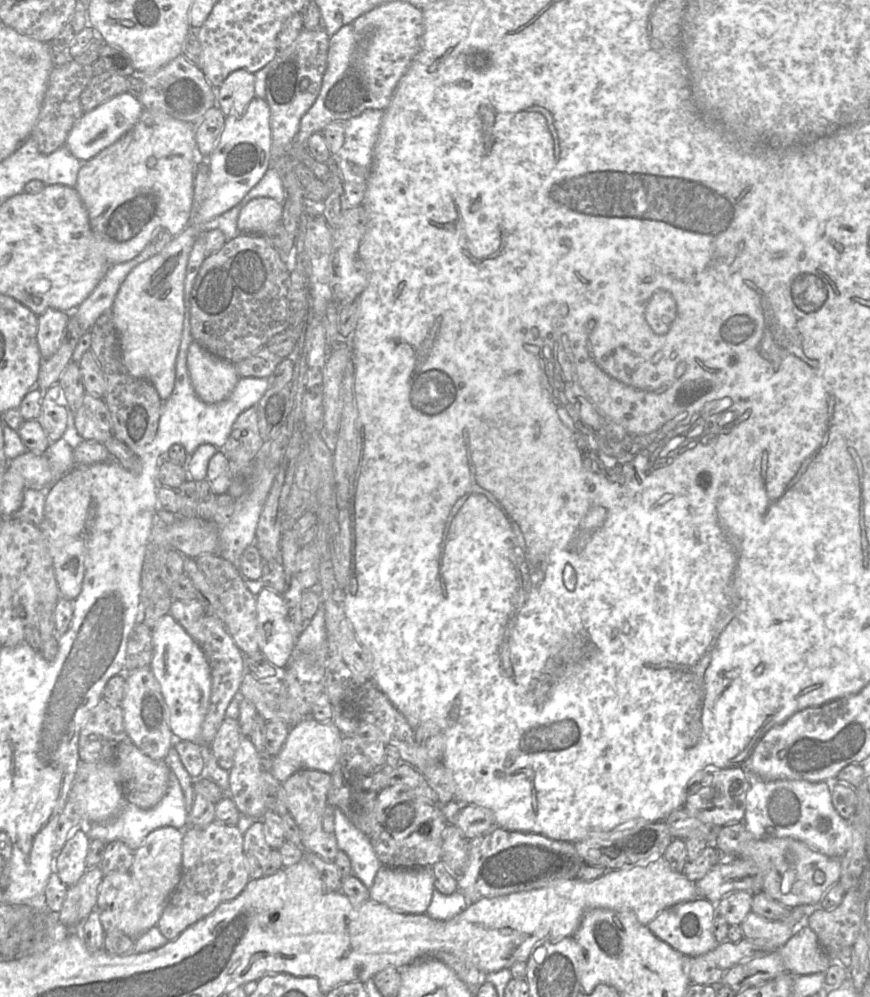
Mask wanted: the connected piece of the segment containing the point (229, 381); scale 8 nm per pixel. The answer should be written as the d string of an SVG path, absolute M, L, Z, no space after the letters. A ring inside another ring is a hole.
M196 341L188 348L187 368L196 395L206 404L228 398L240 378L234 363L213 355Z

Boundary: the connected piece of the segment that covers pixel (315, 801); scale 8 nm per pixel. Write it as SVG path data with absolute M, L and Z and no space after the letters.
M312 769L298 770L282 783L285 792L285 805L300 829L304 852L318 855L327 862L333 862L339 851L335 834L327 833L323 829L323 815L328 805L331 784L330 774Z

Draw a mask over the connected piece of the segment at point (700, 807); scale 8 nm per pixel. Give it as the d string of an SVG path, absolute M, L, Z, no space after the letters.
M745 765L710 769L698 776L688 787L682 807L690 815L710 825L724 826L740 822L745 816L748 789Z

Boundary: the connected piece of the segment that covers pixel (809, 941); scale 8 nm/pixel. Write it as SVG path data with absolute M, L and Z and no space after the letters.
M807 925L799 927L787 943L775 951L781 955L786 970L793 976L826 973L832 963L817 935Z

